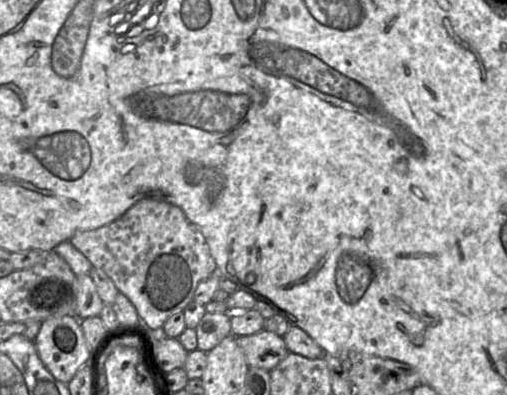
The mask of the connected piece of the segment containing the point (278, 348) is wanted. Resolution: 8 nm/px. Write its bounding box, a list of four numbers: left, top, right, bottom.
[236,329,289,371]

